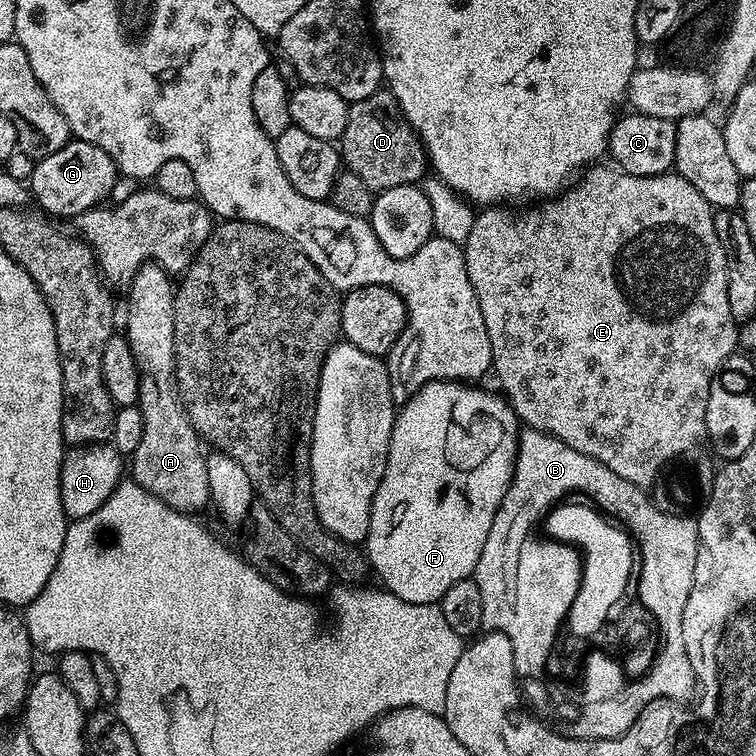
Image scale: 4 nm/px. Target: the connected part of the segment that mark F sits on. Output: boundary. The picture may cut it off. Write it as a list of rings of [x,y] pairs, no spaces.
[[[436,381],[422,386],[396,412],[396,421],[392,423],[392,433],[390,434],[386,470],[382,474],[382,482],[378,482],[378,490],[374,494],[370,506],[366,559],[374,576],[381,580],[379,583],[402,602],[436,604],[442,598],[442,594],[446,594],[446,590],[450,590],[450,586],[454,586],[454,582],[467,580],[476,571],[478,558],[482,554],[482,546],[486,546],[486,534],[490,534],[490,526],[494,526],[494,518],[506,498],[506,490],[512,485],[512,475],[516,469],[516,446],[518,443],[516,414],[508,405],[507,400],[501,398],[495,391],[493,392],[483,392],[480,386],[469,386],[464,382]]]

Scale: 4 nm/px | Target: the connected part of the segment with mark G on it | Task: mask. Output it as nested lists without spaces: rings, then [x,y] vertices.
[[[72,138],[66,146],[62,146],[62,150],[35,161],[30,177],[30,196],[45,208],[43,211],[49,217],[75,218],[107,201],[104,199],[111,194],[116,180],[118,181],[116,163],[112,161],[110,154],[106,154],[106,150],[85,140]]]

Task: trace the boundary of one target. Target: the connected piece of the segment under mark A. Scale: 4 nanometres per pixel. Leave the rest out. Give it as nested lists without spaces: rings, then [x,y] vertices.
[[[144,264],[134,274],[131,284],[127,285],[128,292],[128,332],[126,339],[134,354],[134,362],[140,371],[140,398],[138,407],[142,414],[142,442],[138,442],[138,450],[130,457],[130,476],[142,490],[146,490],[154,498],[162,501],[167,508],[175,512],[196,514],[199,508],[208,508],[210,497],[210,482],[208,481],[208,462],[202,455],[202,441],[192,429],[188,414],[180,397],[176,395],[174,381],[176,379],[176,355],[174,354],[174,302],[176,289],[173,277],[156,264]]]

